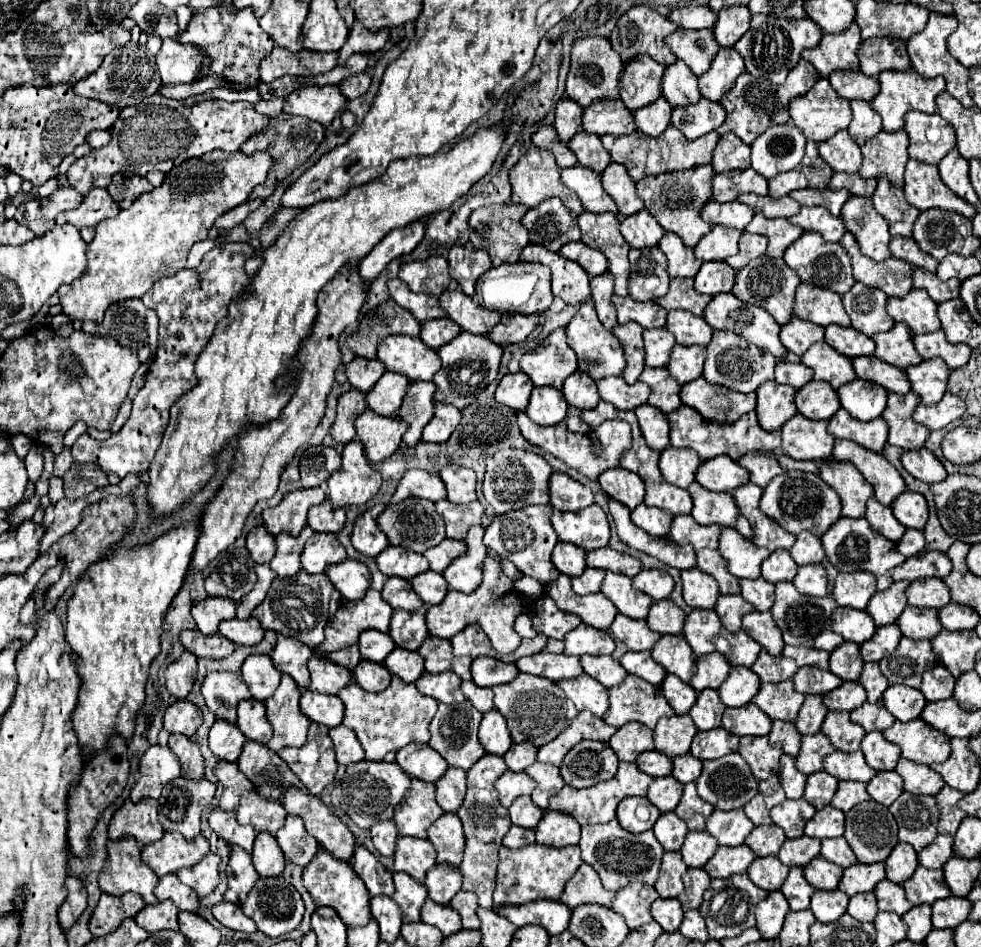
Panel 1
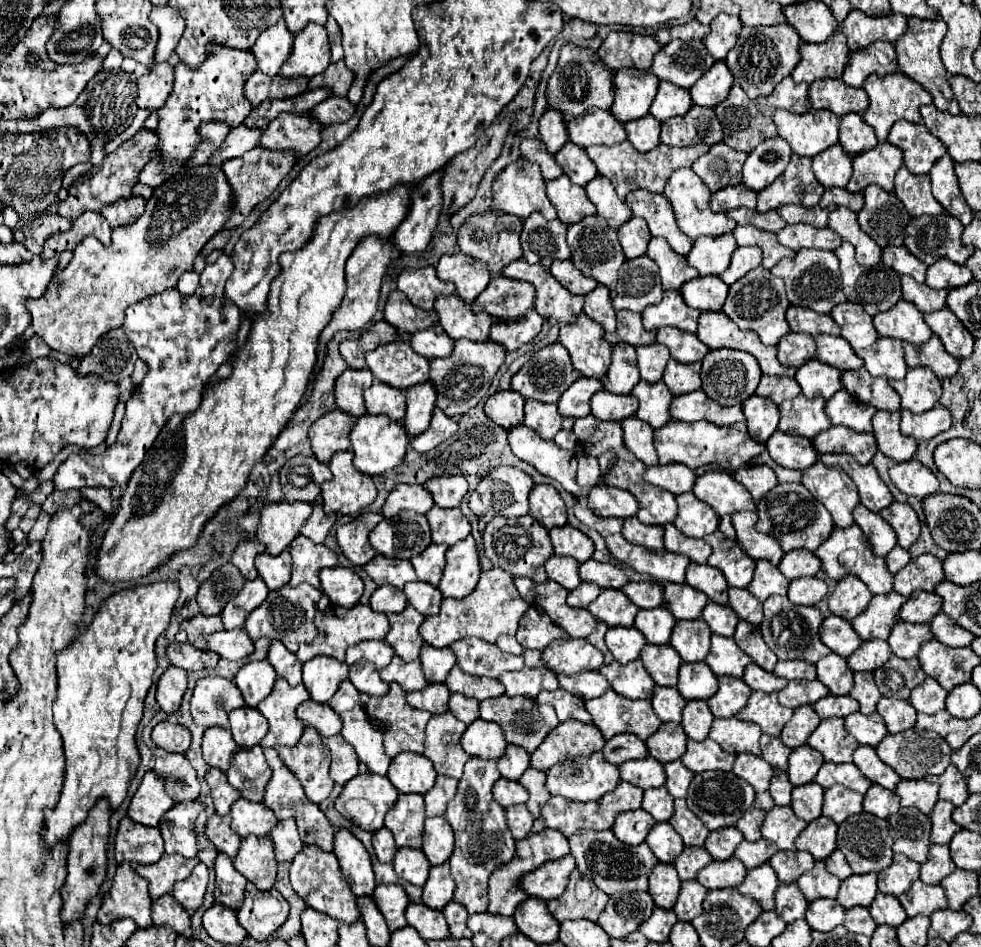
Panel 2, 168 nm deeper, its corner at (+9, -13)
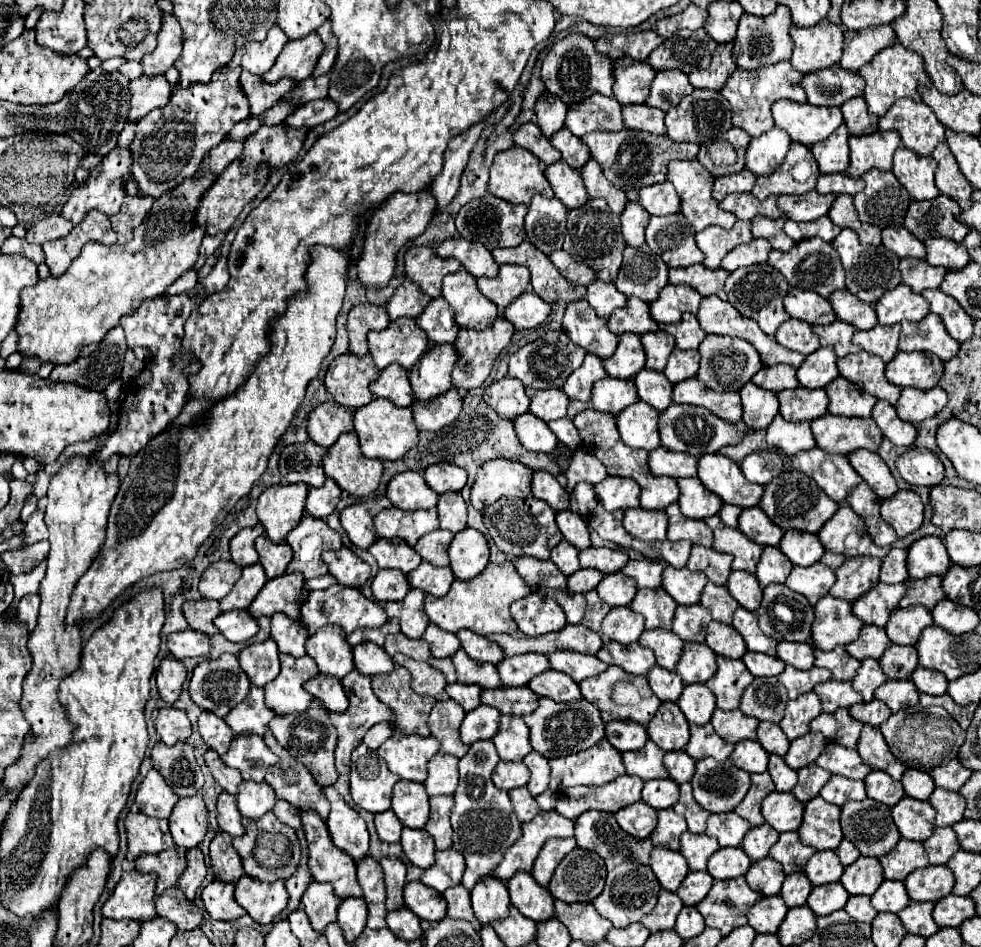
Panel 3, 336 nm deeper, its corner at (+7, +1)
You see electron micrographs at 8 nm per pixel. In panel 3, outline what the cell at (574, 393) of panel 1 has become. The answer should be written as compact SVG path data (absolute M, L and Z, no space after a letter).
M587 354L585 360L583 360L583 366L579 366L563 384L563 390L569 398L575 398L575 400L583 400L587 402L591 398L591 386L605 378L607 374L603 372L603 364L601 364L601 358L595 356L595 354Z

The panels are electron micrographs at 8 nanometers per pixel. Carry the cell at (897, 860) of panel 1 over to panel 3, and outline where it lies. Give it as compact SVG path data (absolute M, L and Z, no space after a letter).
M901 838L897 848L893 848L887 856L879 860L883 864L885 878L889 880L905 880L913 870L929 864L923 844L907 838Z

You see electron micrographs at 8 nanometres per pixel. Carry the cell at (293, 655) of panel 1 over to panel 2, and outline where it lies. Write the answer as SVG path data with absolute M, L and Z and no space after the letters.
M271 642L269 648L269 662L275 668L277 676L285 678L289 682L289 686L297 686L301 682L301 662L297 660L297 656L293 652L289 652L283 642Z

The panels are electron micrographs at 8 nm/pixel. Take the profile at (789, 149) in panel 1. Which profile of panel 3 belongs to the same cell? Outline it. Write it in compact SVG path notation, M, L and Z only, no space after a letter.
M773 126L759 138L751 138L745 152L745 168L751 170L755 176L771 174L785 160L789 146L791 138L783 130Z

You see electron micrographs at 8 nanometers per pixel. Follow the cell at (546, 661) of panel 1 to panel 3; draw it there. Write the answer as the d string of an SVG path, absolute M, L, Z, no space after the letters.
M521 654L515 658L503 658L497 664L497 672L505 686L525 686L533 676L549 668L547 656L543 654Z

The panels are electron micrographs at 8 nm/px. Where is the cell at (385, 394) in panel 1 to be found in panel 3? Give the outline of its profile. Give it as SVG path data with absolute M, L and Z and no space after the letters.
M389 364L385 370L381 370L379 378L371 382L371 392L379 398L391 400L395 406L409 406L415 400L409 374L399 364Z

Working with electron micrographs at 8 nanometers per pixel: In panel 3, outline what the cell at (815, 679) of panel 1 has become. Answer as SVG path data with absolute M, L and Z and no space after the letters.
M787 666L779 676L779 682L787 688L789 698L797 698L805 692L811 692L815 684L825 682L831 678L831 672L821 670L821 668L811 668L811 670L797 670L793 666Z

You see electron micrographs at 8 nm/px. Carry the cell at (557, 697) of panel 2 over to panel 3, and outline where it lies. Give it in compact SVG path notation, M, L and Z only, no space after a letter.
M545 670L543 674L535 676L527 684L537 696L547 696L555 702L571 702L579 700L581 692L577 682L571 680L571 676L557 672L557 670Z

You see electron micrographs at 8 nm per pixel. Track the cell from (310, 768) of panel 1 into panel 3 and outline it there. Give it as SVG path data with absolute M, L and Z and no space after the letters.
M313 700L309 704L309 708L301 714L275 716L269 722L269 730L273 732L277 742L287 752L291 752L291 756L295 756L299 762L303 762L307 766L307 770L313 774L313 778L319 786L331 786L337 782L339 774L337 774L335 764L333 764L333 750L337 744L337 732L329 720L329 710L319 700Z

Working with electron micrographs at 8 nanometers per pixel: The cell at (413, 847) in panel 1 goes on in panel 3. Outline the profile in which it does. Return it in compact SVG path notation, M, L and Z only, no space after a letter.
M403 828L401 834L401 846L407 858L411 860L413 866L419 868L429 868L435 864L435 844L431 836L427 836L425 830L415 830L415 828Z

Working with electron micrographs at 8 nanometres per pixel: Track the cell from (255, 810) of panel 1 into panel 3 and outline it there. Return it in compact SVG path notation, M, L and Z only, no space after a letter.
M245 780L239 784L237 804L239 804L241 816L261 818L265 812L269 812L273 808L275 800L277 800L277 796L267 782Z

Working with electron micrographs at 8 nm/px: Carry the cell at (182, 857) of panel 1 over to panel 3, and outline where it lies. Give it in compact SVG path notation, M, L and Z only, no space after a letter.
M179 846L161 850L159 854L147 854L139 856L135 860L135 868L139 872L153 872L157 876L157 894L161 894L167 888L177 886L179 876L185 868L185 850Z

